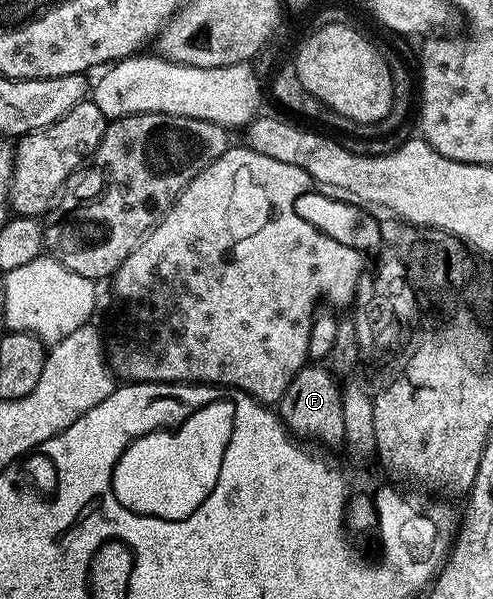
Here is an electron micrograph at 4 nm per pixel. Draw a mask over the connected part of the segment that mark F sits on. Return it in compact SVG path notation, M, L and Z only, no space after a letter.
M305 364L290 380L278 403L281 422L297 439L313 438L328 446L339 447L344 441L341 383L324 364Z

